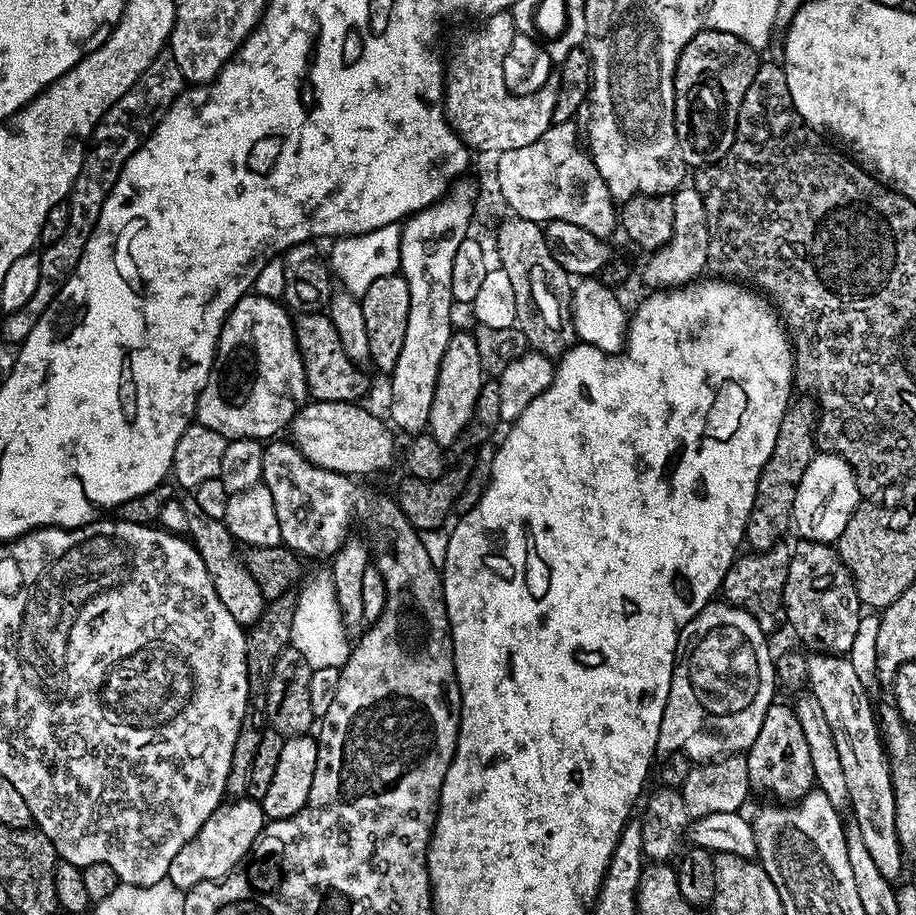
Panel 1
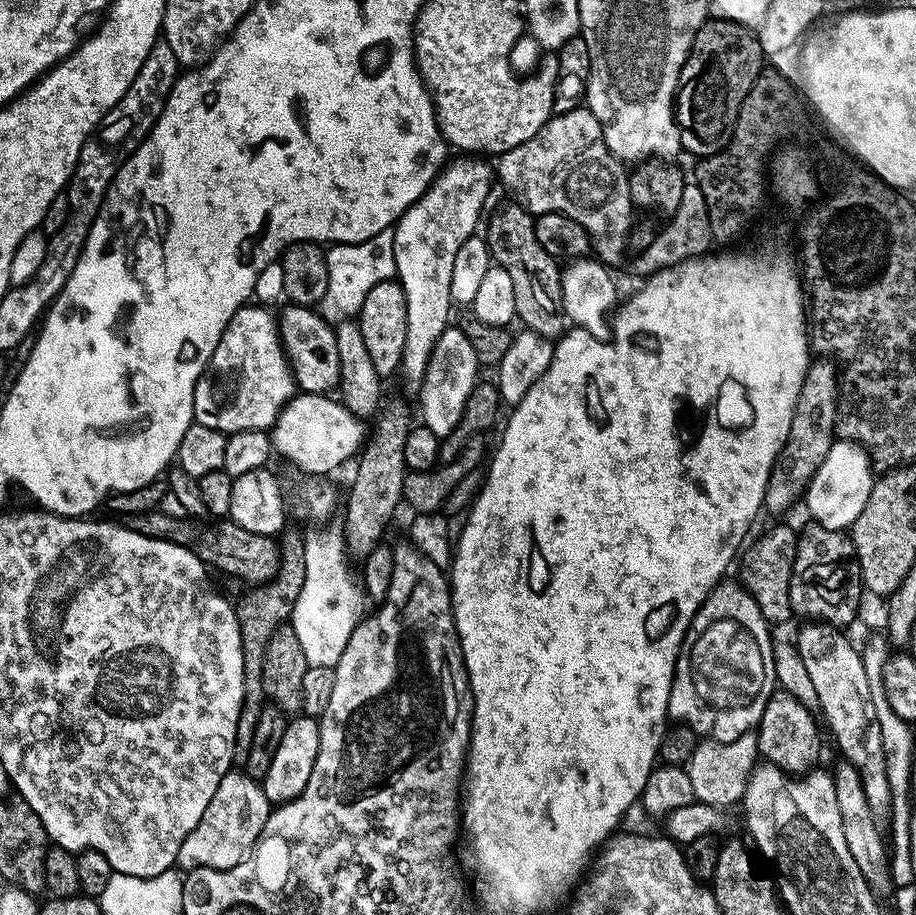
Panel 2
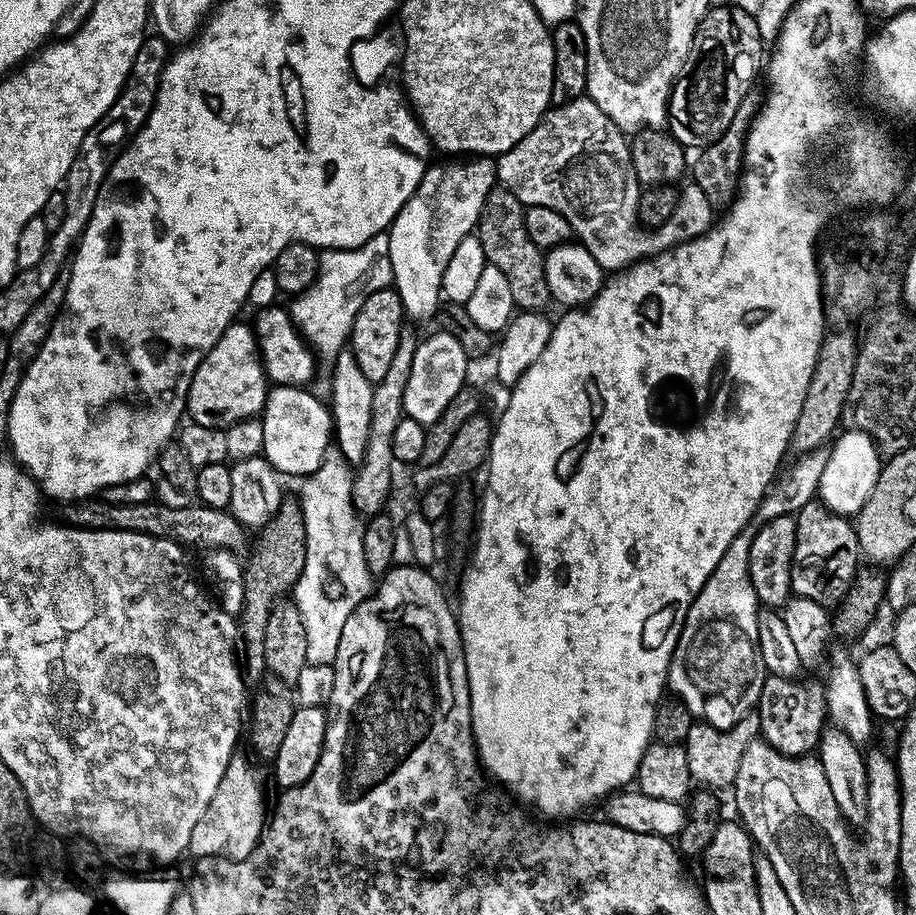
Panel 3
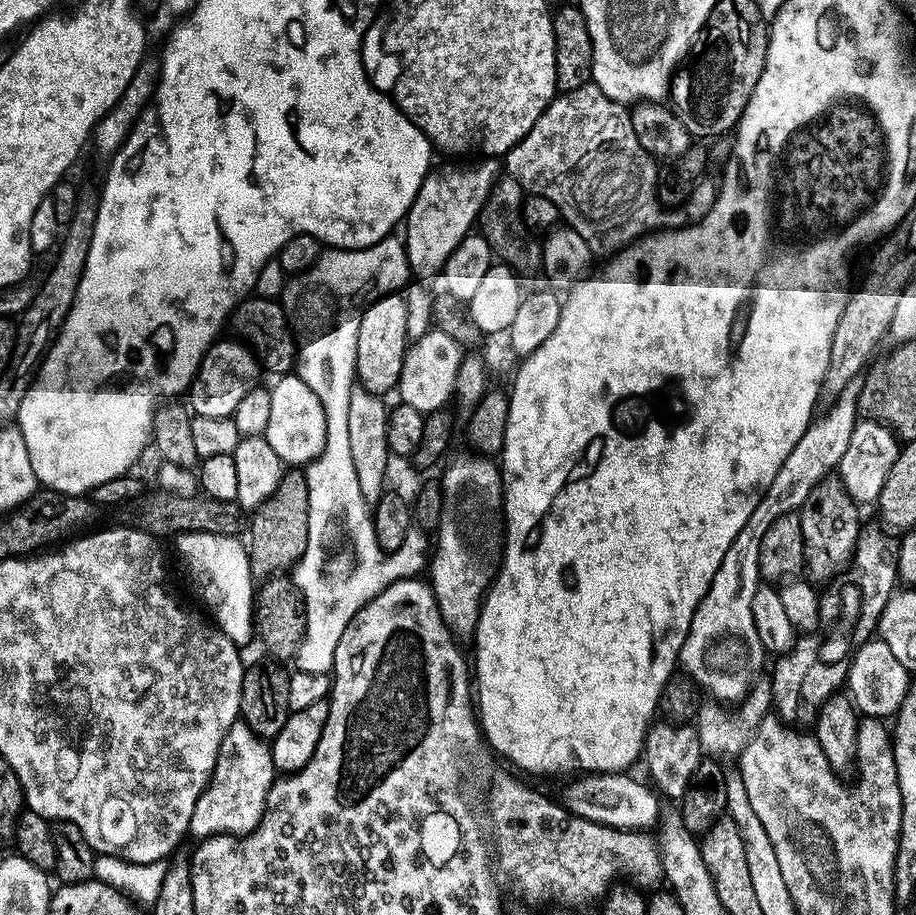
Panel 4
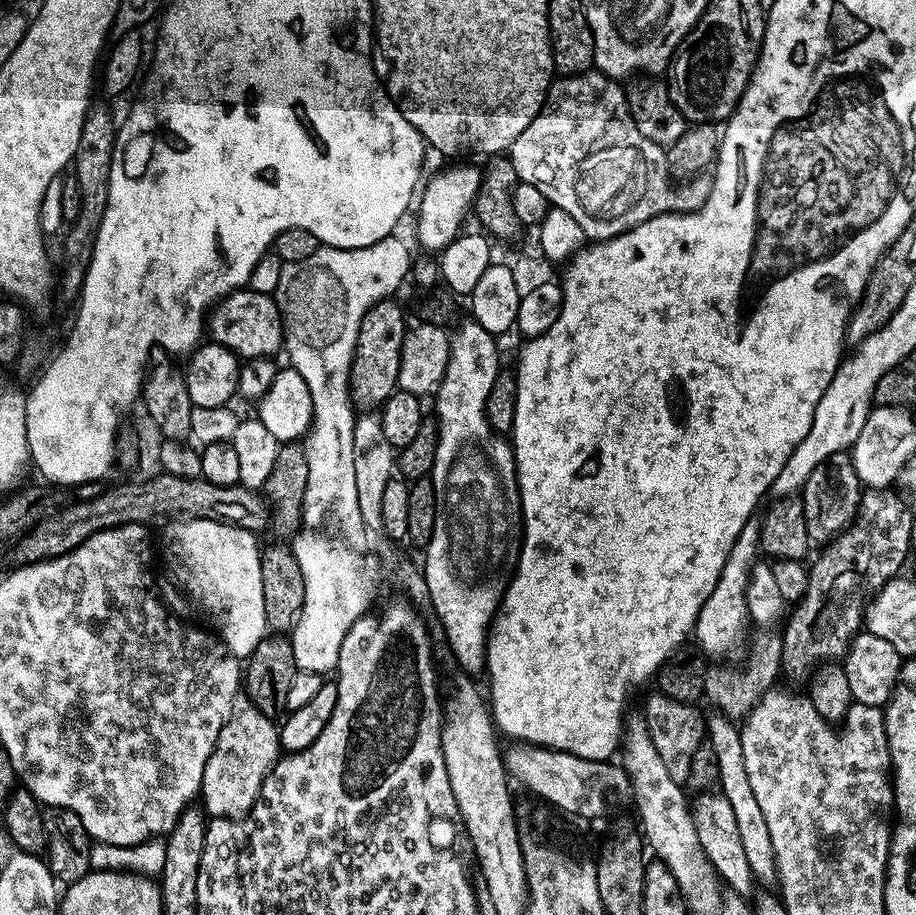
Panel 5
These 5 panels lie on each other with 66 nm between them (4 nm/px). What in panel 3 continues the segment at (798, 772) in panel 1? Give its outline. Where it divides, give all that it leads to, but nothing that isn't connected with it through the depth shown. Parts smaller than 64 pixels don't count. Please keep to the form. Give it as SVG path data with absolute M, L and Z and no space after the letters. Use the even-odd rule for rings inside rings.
M769 675L758 705L760 736L767 740L774 750L787 756L815 753L820 743L820 735L826 727L828 703L824 701L824 684L800 683L795 679Z

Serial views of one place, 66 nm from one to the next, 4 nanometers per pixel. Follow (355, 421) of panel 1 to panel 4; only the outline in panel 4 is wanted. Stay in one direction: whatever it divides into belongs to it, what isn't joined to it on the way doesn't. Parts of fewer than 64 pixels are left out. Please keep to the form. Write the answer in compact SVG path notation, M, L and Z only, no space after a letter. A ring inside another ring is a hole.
M285 373L281 375L276 386L271 387L270 418L264 435L267 438L274 452L278 454L281 463L298 468L306 466L310 461L316 460L320 456L325 446L326 418L322 404L318 401L318 396L314 394L306 382L302 382L297 373Z

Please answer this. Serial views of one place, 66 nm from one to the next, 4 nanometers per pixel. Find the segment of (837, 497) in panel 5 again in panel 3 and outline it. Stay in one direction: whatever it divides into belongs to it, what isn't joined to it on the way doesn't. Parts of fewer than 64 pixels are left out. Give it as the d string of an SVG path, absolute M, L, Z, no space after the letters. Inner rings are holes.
M813 498L796 518L796 545L792 559L792 590L802 598L820 603L832 610L843 604L856 581L861 567L862 553L853 521L847 516L838 516L825 508L819 499Z

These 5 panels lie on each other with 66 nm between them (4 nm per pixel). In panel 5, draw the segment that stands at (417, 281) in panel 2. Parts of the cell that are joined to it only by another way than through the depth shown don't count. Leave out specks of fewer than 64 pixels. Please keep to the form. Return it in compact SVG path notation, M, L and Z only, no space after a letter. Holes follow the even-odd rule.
M456 162L453 168L444 168L437 176L432 176L423 185L418 196L420 209L416 212L416 240L421 244L423 251L429 254L443 252L450 242L461 235L465 227L464 219L469 219L476 203L476 195L480 189L482 175L479 167L468 164L472 162ZM425 187L425 188L424 188ZM424 192L424 193L423 193ZM461 227L461 228L460 228Z

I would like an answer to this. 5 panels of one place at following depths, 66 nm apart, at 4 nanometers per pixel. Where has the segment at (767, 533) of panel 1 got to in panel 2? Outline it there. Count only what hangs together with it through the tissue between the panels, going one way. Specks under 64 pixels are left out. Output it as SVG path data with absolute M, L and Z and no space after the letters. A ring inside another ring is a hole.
M828 358L813 359L809 363L808 373L802 382L802 391L798 393L798 402L794 406L790 434L770 470L770 478L766 482L763 511L776 516L772 518L783 517L780 515L799 496L801 499L805 495L809 480L826 458L836 436L836 401L839 399L840 376L837 365Z

